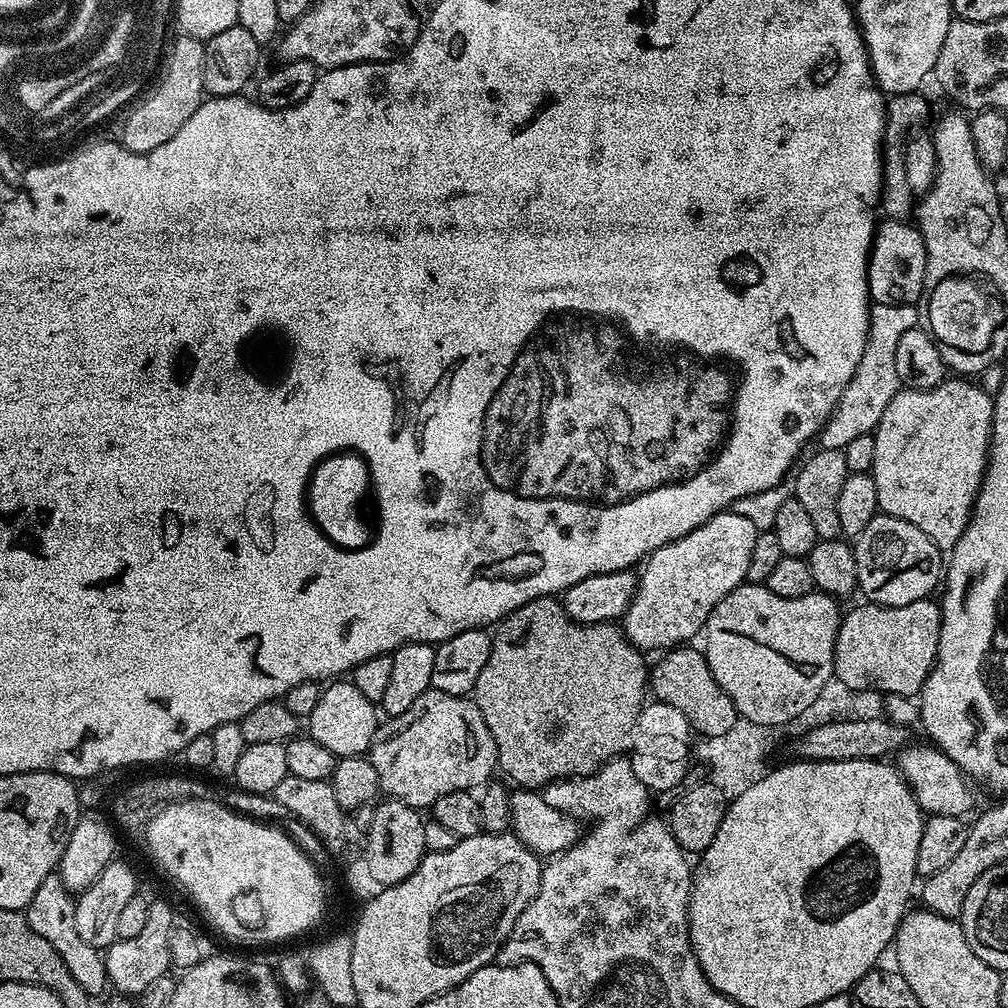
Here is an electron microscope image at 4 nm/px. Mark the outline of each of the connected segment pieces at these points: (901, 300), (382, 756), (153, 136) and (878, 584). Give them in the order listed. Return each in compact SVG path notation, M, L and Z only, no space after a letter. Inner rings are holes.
M890 219L877 223L876 234L872 238L872 253L868 255L869 297L877 304L889 304L890 306L902 306L903 304L919 305L925 278L926 242L915 223Z
M434 687L428 688L426 694L420 695L410 706L410 710L406 710L406 714L385 719L377 727L366 755L376 771L381 793L385 797L406 802L417 810L431 809L432 804L442 798L442 794L479 789L493 779L492 771L495 773L498 768L496 743L475 699L468 696L451 696Z
M183 34L177 37L176 41L172 40L167 45L154 79L147 85L143 95L131 105L132 113L124 120L122 143L129 153L143 154L158 150L158 146L170 142L170 138L174 138L174 134L182 130L182 125L188 121L190 114L194 114L194 110L198 110L205 99L202 82L205 41Z
M878 514L870 518L870 523L866 525L866 530L854 538L856 550L856 561L858 562L858 588L865 601L881 604L882 606L910 606L910 602L927 600L933 595L932 591L937 591L942 580L942 549L918 526L910 526L910 522L902 522L902 518L894 518Z

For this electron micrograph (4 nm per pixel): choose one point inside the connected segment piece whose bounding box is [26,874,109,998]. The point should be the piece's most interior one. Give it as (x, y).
(51, 912)

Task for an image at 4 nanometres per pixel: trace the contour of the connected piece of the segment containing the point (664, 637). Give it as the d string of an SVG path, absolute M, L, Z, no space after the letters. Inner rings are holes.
M725 510L712 516L706 522L702 522L702 526L690 530L690 534L669 544L663 544L643 561L638 572L636 593L622 617L624 637L635 648L645 654L651 654L655 648L671 650L687 645L691 636L699 637L703 633L704 624L710 618L714 606L718 606L718 602L722 602L726 594L745 583L758 527L756 528L750 517L736 511Z

